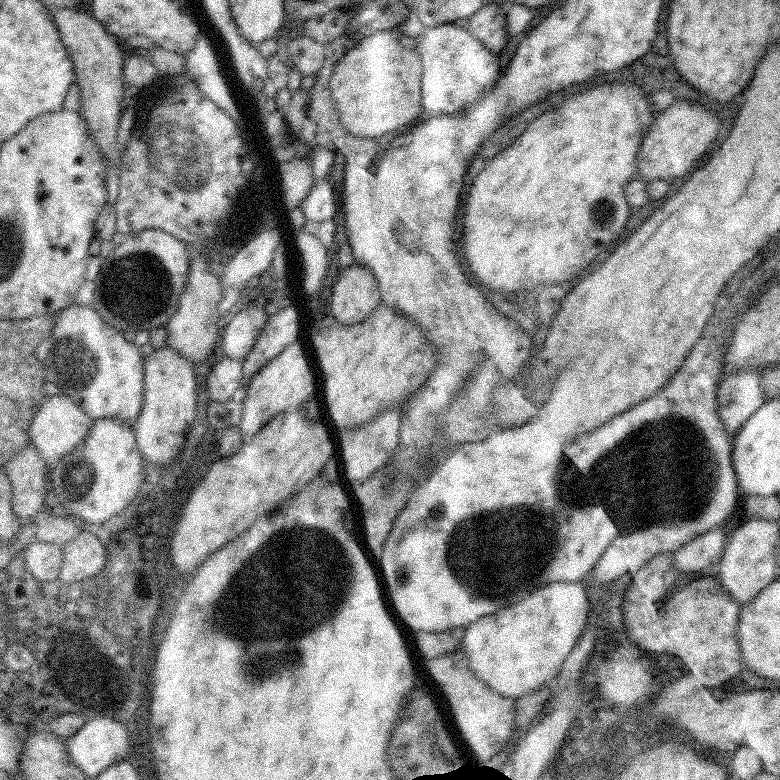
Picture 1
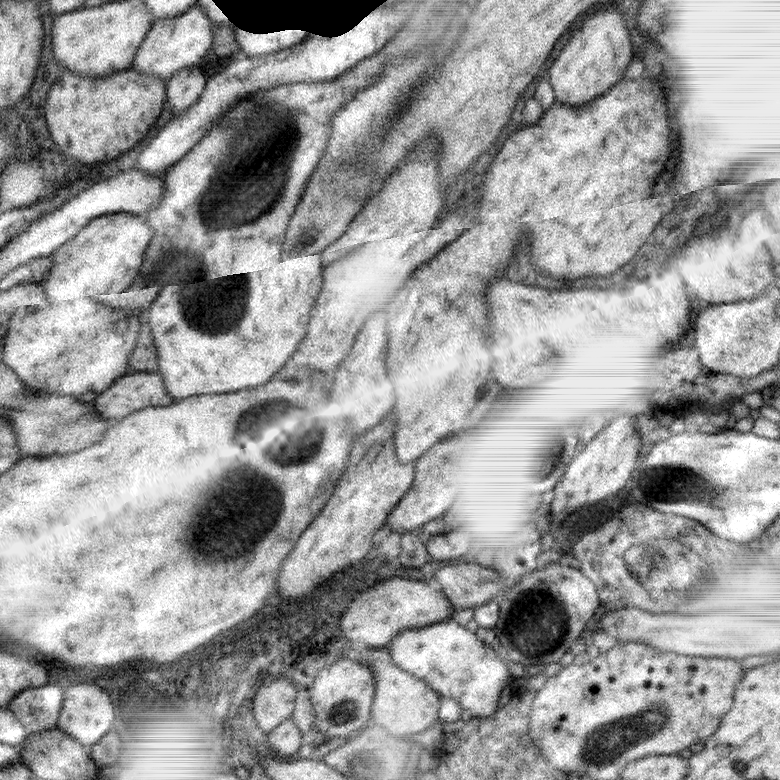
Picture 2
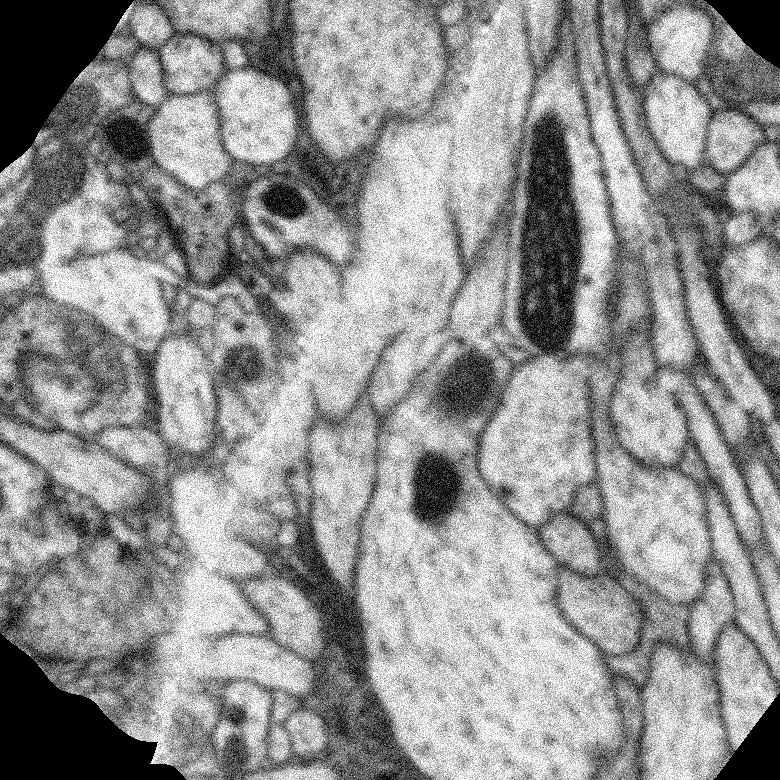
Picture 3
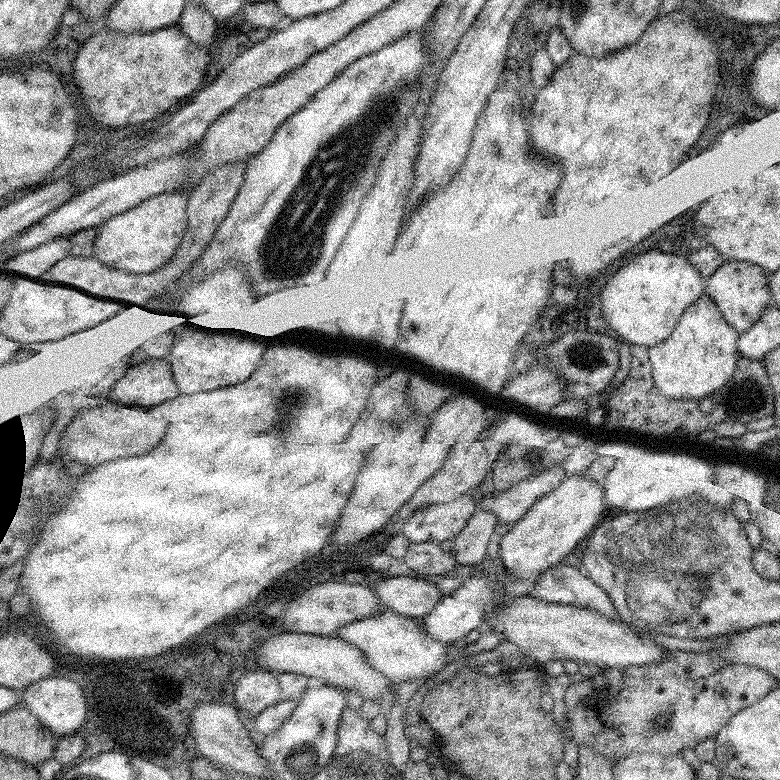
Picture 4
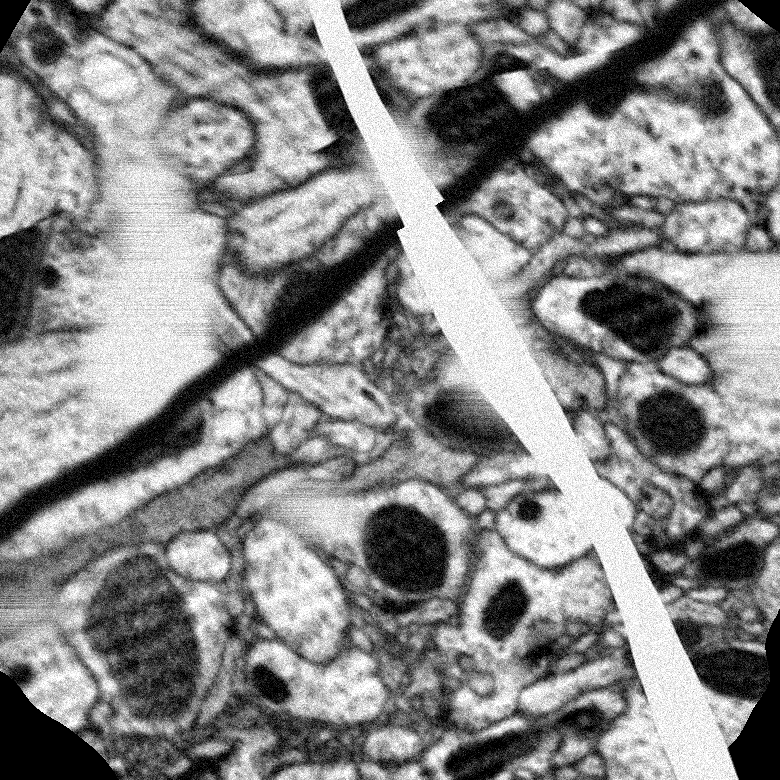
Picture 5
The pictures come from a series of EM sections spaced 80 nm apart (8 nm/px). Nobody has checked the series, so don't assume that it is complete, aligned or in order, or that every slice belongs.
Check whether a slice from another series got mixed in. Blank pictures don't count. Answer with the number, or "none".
5

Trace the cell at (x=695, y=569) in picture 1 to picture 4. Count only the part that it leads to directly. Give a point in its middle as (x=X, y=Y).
(x=200, y=25)

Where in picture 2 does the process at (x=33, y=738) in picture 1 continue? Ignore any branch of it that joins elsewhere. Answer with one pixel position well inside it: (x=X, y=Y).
(x=57, y=759)

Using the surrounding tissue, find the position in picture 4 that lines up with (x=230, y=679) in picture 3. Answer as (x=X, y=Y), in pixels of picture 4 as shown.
(x=351, y=697)

